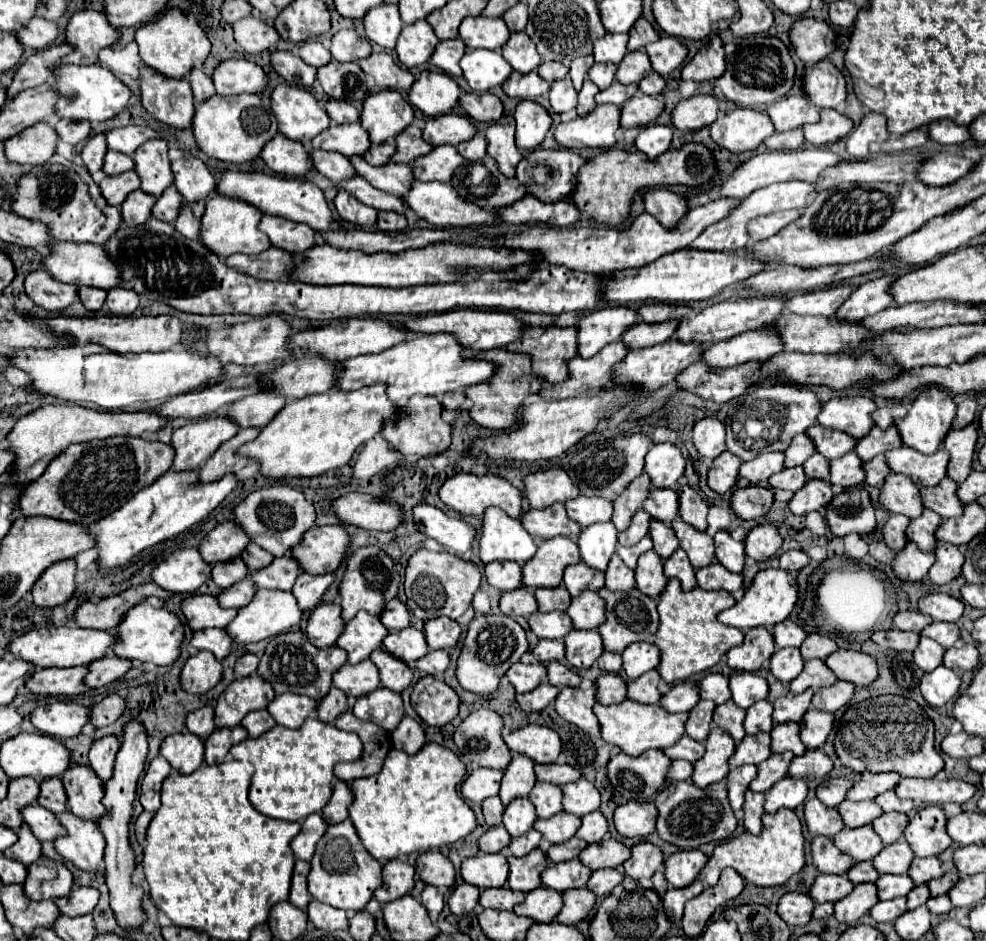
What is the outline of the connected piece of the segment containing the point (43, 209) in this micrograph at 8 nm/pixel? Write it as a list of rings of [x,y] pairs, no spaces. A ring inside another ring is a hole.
[[[47,162],[41,166],[33,166],[29,172],[25,172],[17,180],[17,188],[11,198],[11,208],[15,214],[23,218],[45,224],[55,240],[69,240],[79,244],[81,242],[105,244],[121,222],[117,208],[115,220],[107,220],[107,216],[97,208],[95,200],[89,196],[83,178],[75,170],[67,168],[63,162]]]

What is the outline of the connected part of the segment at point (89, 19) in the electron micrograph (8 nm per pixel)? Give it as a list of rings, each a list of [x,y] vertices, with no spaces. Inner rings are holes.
[[[83,10],[75,12],[69,18],[67,30],[65,30],[65,40],[67,44],[73,46],[73,52],[61,58],[63,64],[95,64],[97,62],[97,52],[105,46],[115,44],[119,38],[119,32],[109,26],[107,18],[103,12],[95,10]]]

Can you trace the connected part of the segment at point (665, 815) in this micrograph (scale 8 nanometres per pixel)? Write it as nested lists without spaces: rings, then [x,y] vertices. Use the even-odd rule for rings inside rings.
[[[725,780],[707,786],[705,790],[697,788],[693,782],[671,782],[665,790],[661,790],[655,798],[655,806],[659,810],[657,816],[657,834],[669,844],[675,844],[681,850],[699,848],[707,842],[721,842],[731,838],[737,828],[737,820],[727,800]]]

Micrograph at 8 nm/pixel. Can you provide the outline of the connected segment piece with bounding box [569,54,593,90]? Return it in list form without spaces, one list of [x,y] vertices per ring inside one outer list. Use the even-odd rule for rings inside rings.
[[[589,54],[589,56],[581,56],[581,58],[575,58],[573,62],[571,62],[571,70],[569,70],[569,76],[571,76],[571,80],[573,80],[573,86],[575,86],[575,90],[581,90],[581,84],[583,84],[583,80],[585,80],[585,76],[587,76],[587,70],[593,66],[593,56]]]

